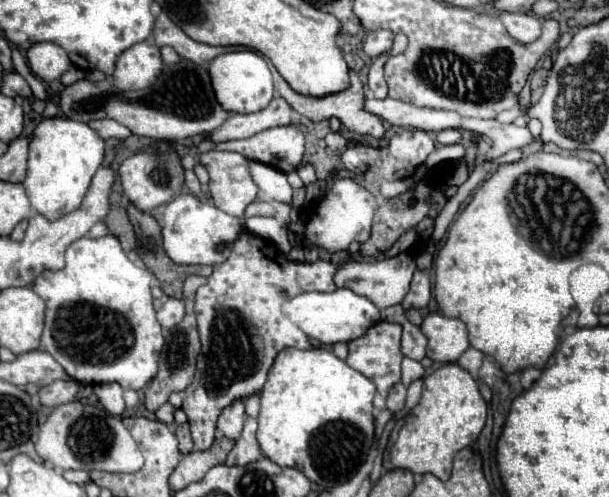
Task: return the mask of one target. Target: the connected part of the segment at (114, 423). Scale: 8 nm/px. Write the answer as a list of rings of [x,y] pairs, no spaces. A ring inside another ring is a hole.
[[[80,386],[76,398],[60,408],[54,408],[38,432],[36,452],[42,460],[62,470],[104,470],[104,472],[138,472],[144,464],[138,444],[124,428],[122,418],[108,414],[102,406],[82,404],[92,388]]]

